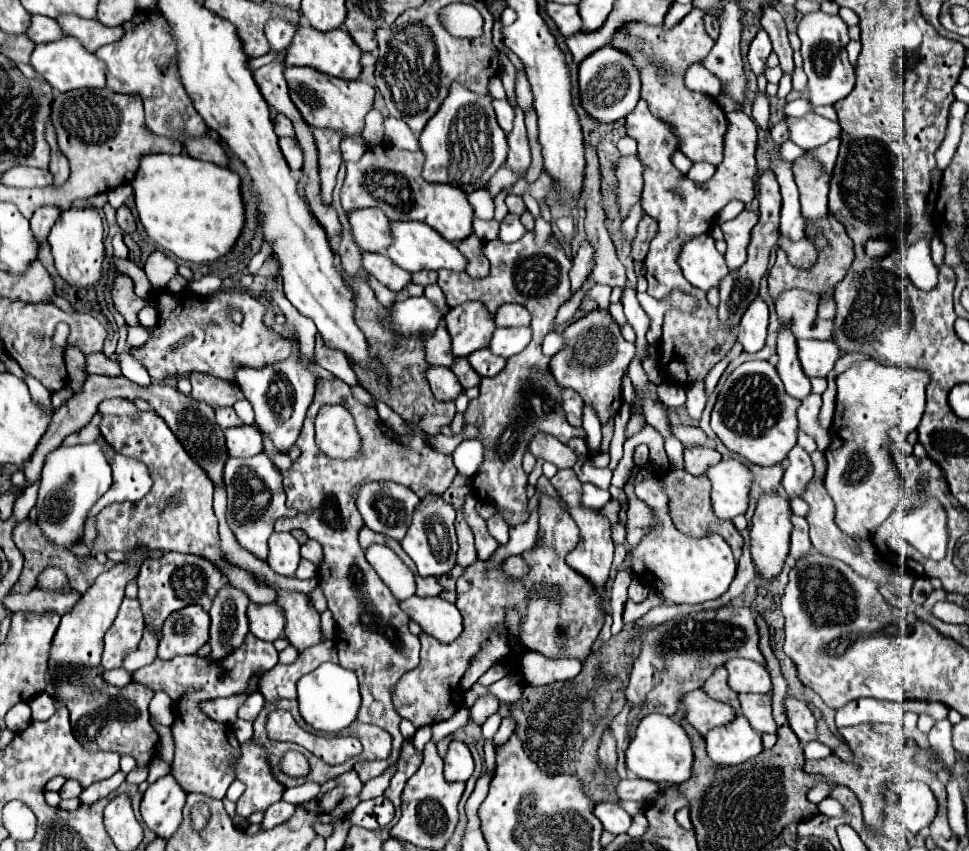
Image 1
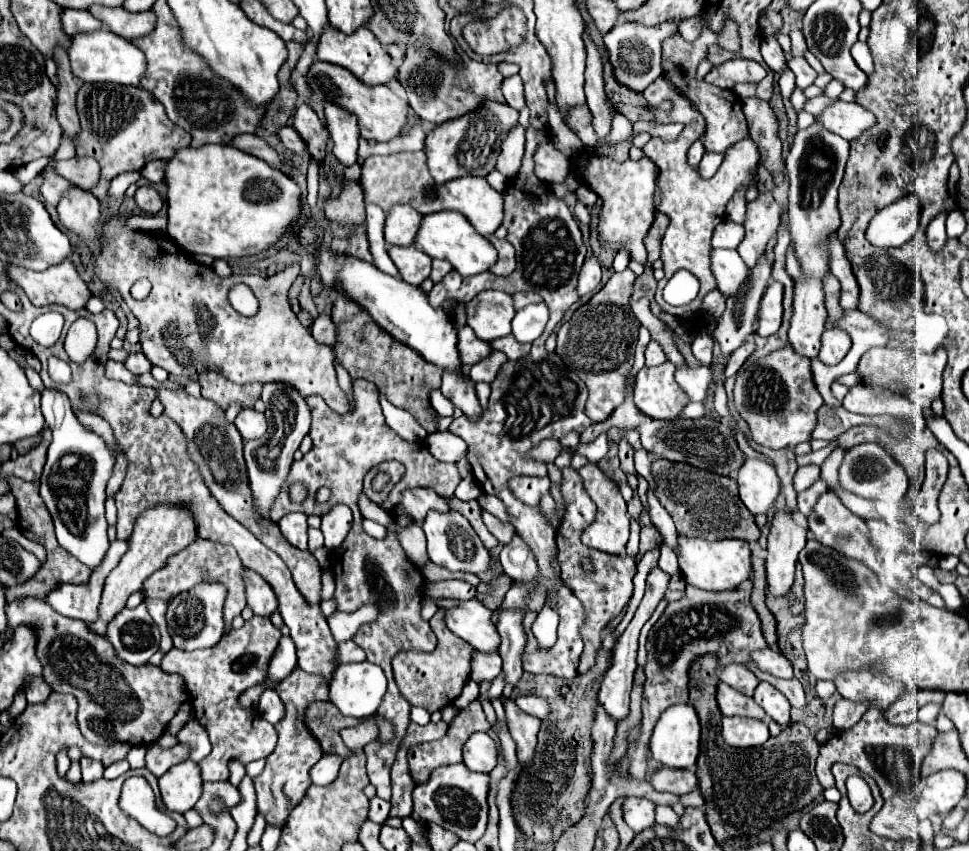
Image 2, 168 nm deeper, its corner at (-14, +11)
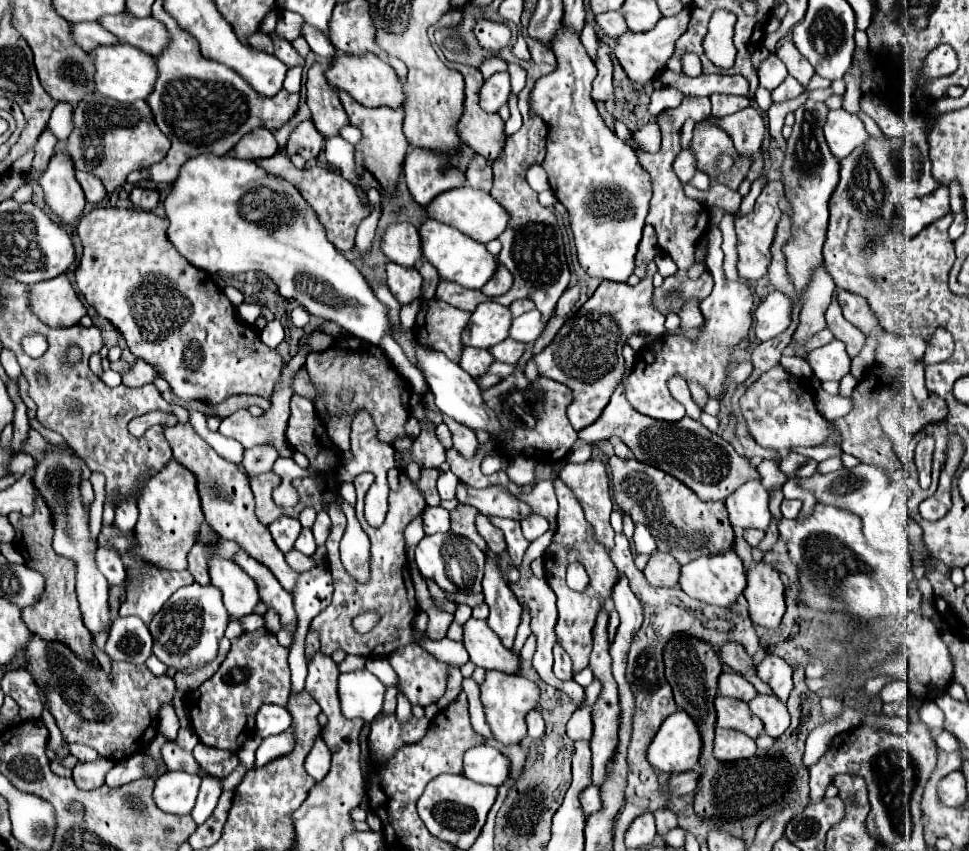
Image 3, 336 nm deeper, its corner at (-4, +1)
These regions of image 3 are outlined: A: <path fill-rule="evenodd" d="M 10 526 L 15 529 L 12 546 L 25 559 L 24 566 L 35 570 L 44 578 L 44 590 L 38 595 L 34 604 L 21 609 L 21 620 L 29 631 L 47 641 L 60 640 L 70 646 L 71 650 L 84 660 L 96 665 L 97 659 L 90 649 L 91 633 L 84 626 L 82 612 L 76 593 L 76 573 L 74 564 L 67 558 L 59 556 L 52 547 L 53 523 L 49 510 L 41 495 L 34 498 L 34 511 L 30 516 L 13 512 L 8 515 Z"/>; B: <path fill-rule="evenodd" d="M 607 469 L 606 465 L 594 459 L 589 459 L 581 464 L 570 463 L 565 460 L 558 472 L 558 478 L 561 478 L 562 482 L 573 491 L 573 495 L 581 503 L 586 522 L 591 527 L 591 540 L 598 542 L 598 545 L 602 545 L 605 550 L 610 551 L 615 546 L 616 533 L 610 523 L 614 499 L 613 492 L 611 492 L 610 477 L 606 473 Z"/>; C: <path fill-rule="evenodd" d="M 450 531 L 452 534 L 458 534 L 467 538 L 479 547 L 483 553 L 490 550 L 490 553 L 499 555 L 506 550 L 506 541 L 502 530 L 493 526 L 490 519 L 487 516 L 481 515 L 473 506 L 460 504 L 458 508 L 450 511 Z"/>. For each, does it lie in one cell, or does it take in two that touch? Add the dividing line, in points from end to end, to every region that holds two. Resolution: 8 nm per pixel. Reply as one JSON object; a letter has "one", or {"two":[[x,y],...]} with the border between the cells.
{"A":"one","B":"one","C":{"two":[[479,513],[475,517],[475,528],[488,550]]}}

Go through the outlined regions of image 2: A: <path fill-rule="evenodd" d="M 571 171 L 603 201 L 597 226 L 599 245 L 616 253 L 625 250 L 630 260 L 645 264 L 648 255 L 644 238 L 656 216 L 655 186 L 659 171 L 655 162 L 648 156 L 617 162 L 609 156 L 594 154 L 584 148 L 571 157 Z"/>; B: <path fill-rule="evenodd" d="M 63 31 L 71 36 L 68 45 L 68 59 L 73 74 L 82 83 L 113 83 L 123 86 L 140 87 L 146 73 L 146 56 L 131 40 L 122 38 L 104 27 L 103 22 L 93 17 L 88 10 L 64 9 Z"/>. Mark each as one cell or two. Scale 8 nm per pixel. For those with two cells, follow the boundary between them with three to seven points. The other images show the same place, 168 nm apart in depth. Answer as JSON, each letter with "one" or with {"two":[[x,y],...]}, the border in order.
{"A":"one","B":{"two":[[103,27],[95,31],[77,33],[72,37]]}}

